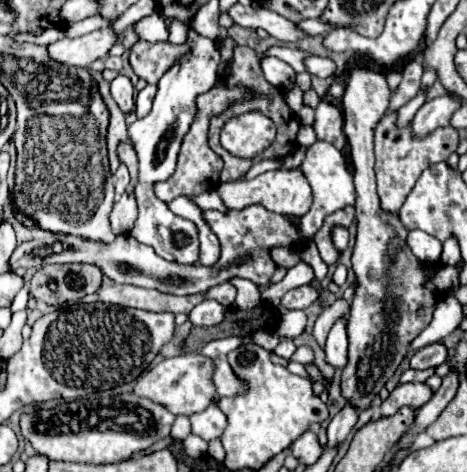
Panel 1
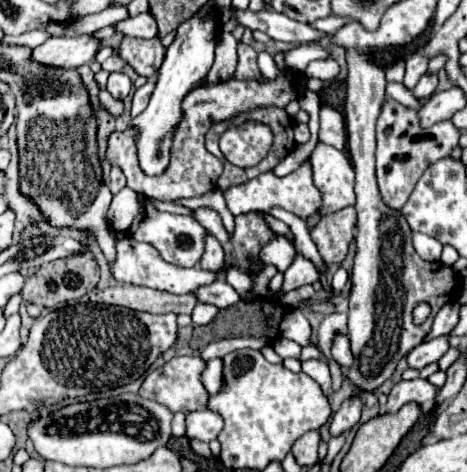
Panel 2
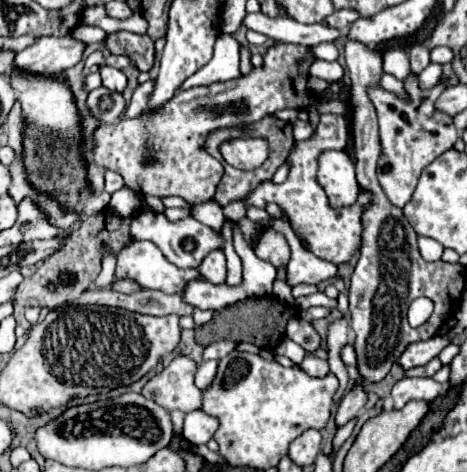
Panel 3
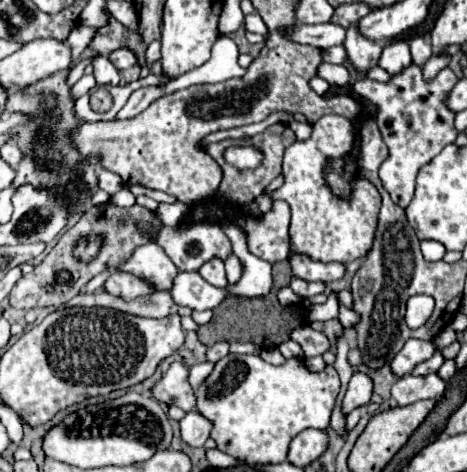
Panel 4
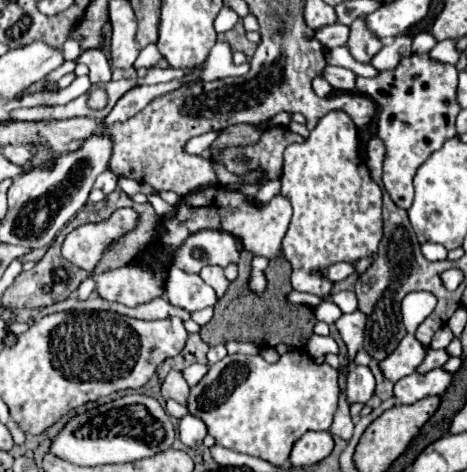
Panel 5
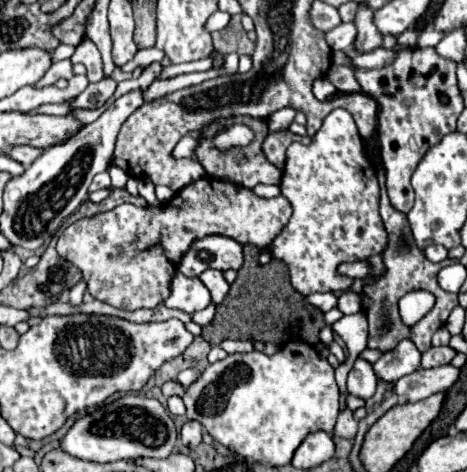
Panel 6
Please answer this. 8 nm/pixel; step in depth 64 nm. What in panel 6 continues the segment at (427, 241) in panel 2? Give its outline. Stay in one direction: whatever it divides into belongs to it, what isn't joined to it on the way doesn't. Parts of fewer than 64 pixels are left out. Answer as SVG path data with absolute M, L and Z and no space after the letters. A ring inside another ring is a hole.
M432 244L432 246L426 246L426 248L424 248L424 254L426 254L426 258L432 260L432 262L442 262L442 260L448 256L448 250L446 250L444 246Z

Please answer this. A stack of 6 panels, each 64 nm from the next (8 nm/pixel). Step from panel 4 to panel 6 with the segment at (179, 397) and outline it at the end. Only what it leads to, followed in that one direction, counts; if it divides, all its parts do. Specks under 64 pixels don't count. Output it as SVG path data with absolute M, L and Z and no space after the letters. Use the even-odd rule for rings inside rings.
M168 380L164 386L162 386L162 392L164 392L164 396L166 398L170 398L170 396L184 396L184 386L180 384L180 382L176 382L176 380Z

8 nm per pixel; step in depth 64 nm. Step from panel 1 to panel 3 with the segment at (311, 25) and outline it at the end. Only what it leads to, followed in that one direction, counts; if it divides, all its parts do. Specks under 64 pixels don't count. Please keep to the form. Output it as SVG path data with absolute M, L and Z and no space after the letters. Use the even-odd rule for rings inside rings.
M336 10L328 18L324 18L320 24L328 26L328 28L336 28L336 30L340 30L344 34L344 28L348 28L348 24L352 24L356 18L358 18L358 12L352 12L352 10Z

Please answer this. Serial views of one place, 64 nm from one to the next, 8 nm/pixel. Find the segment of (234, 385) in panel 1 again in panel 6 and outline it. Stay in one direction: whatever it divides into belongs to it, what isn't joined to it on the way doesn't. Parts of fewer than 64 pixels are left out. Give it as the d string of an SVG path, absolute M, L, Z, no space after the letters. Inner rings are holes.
M188 368L188 370L182 370L180 374L178 374L178 380L180 380L180 384L184 384L186 388L190 386L190 384L194 384L198 378L200 378L200 370L196 370L196 368Z

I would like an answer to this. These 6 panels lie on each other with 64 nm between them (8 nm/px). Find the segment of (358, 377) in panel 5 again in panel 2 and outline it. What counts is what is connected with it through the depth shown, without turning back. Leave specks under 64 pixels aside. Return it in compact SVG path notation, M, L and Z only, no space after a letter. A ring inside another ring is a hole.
M360 396L348 398L348 400L340 406L340 410L334 414L334 418L332 418L332 422L330 422L330 434L332 434L332 436L340 436L342 432L346 432L346 430L350 430L352 426L356 426L358 420L360 420L360 410L362 410L362 400L360 400Z

